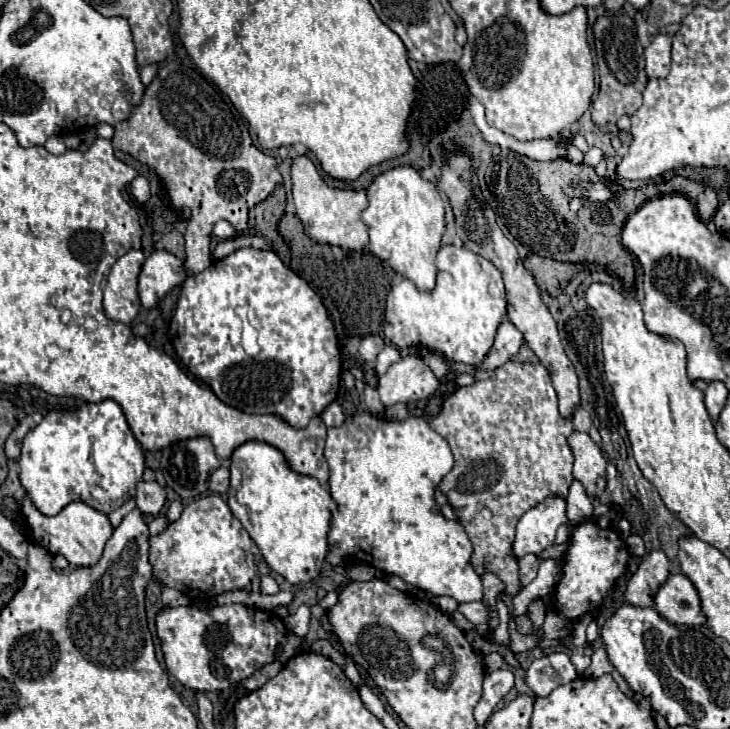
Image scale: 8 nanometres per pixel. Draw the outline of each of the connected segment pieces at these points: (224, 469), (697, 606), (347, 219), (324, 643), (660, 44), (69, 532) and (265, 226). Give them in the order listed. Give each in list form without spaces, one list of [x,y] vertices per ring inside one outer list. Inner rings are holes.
[[[221,465],[209,479],[209,489],[213,493],[227,493],[229,491],[229,467]]]
[[[671,575],[655,595],[657,611],[673,625],[701,625],[707,621],[701,599],[687,575]]]
[[[299,155],[293,159],[291,165],[291,179],[293,179],[293,203],[297,207],[295,215],[303,221],[307,235],[317,241],[317,243],[329,243],[329,245],[339,245],[339,247],[347,247],[351,251],[363,249],[369,243],[369,235],[367,235],[367,225],[361,221],[361,213],[367,207],[367,195],[365,189],[333,189],[329,187],[323,177],[319,175],[315,163],[307,157],[307,155]]]
[[[317,639],[317,641],[313,643],[313,651],[315,651],[315,653],[321,653],[321,655],[325,655],[325,657],[329,657],[329,659],[335,661],[339,667],[345,667],[345,657],[331,645],[329,639]]]
[[[655,35],[649,47],[645,49],[647,77],[667,77],[671,67],[671,37]]]
[[[25,497],[21,503],[21,511],[25,515],[27,527],[31,529],[31,541],[47,549],[51,555],[63,555],[71,565],[77,565],[77,567],[95,565],[103,553],[107,539],[111,537],[111,523],[107,515],[91,509],[81,501],[69,503],[55,517],[47,517],[39,509],[35,509],[29,497]]]
[[[277,185],[275,191],[255,207],[255,213],[257,213],[257,221],[255,221],[255,229],[271,243],[273,251],[279,255],[279,259],[289,265],[291,261],[291,251],[287,249],[287,243],[283,241],[283,237],[279,237],[279,231],[277,231],[277,225],[279,225],[279,219],[283,217],[285,213],[285,189],[283,185]]]

